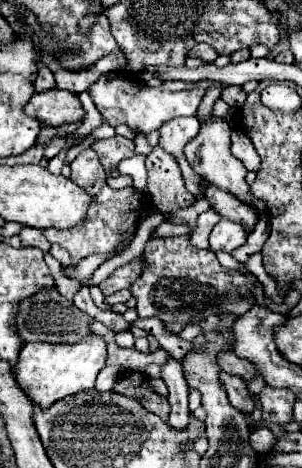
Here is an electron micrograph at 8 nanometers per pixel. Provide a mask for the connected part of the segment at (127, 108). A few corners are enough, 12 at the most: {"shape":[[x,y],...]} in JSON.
{"shape":[[108,72],[90,88],[110,126],[154,132],[195,116],[202,88],[170,92]]}

